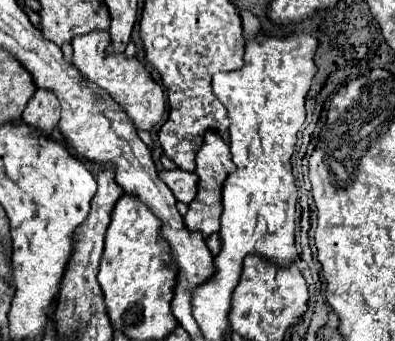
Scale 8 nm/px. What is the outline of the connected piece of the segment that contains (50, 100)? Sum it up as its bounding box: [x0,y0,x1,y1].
[23,89,61,137]

